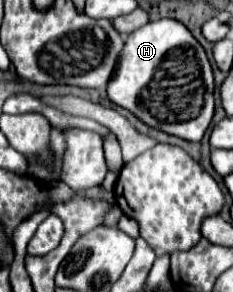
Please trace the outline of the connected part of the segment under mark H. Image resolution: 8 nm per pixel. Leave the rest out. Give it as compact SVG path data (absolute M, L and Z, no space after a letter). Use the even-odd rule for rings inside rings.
M169 17L151 21L125 39L119 67L115 69L115 75L107 87L107 95L115 105L129 109L147 125L163 129L187 141L201 141L205 135L215 115L213 91L213 67L205 49L183 23ZM159 71L163 71L163 81L169 87L163 87L159 83ZM161 89L169 93L161 93ZM149 91L155 91L155 101L147 99ZM163 95L169 95L169 99L163 101Z

